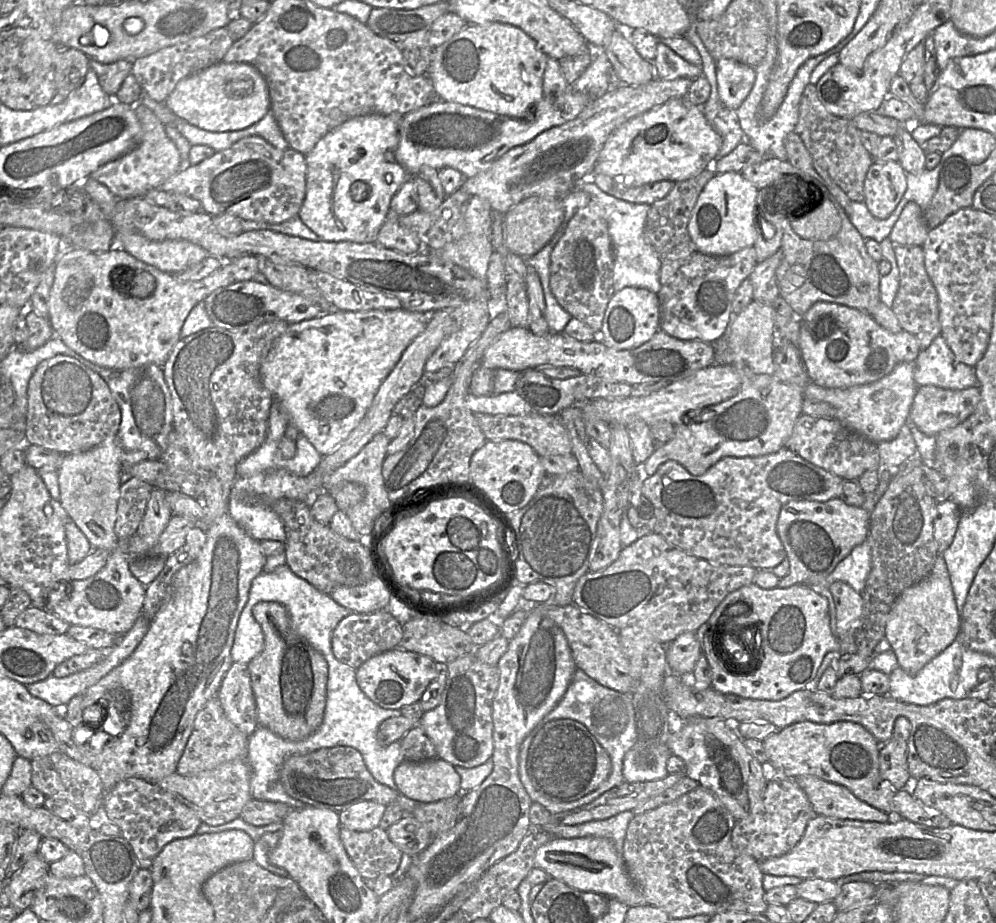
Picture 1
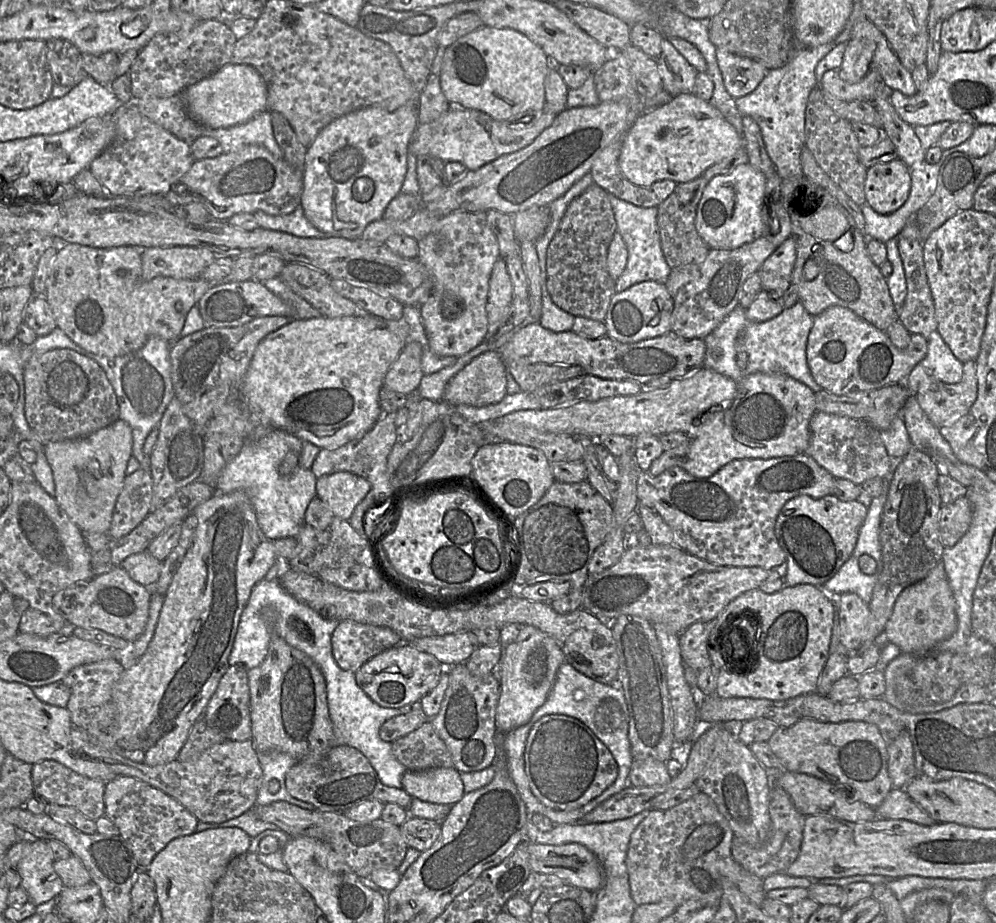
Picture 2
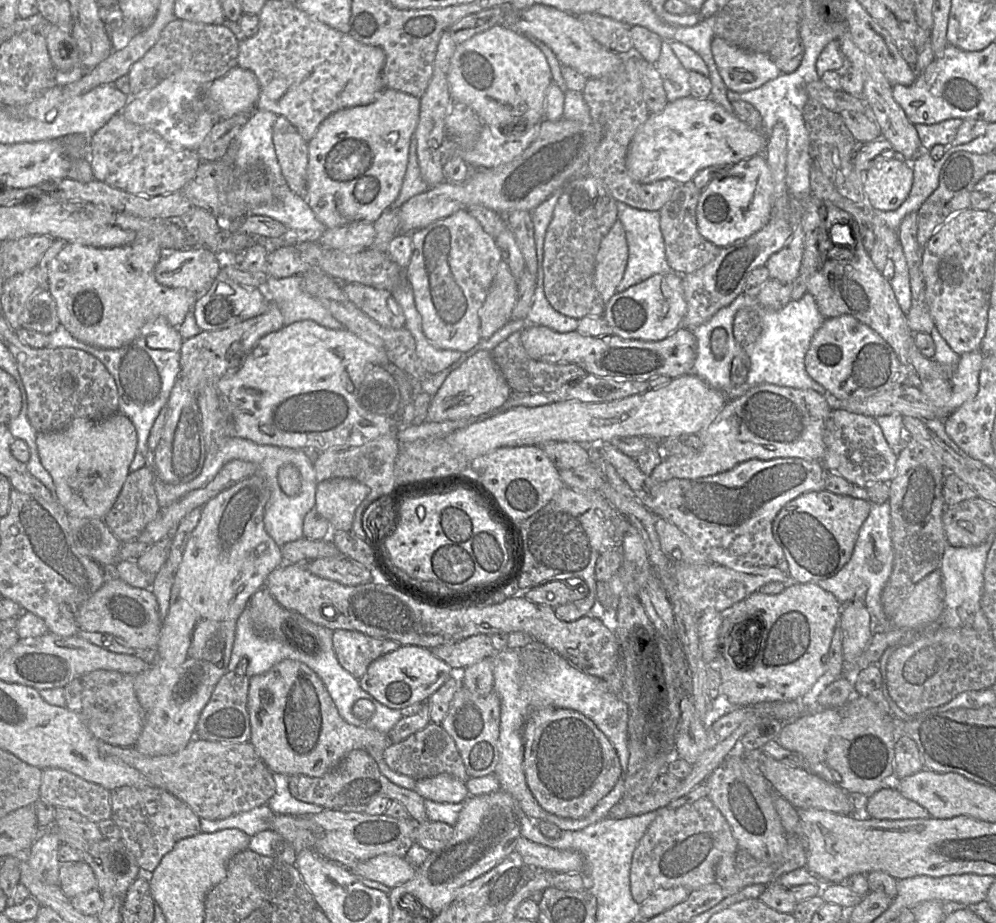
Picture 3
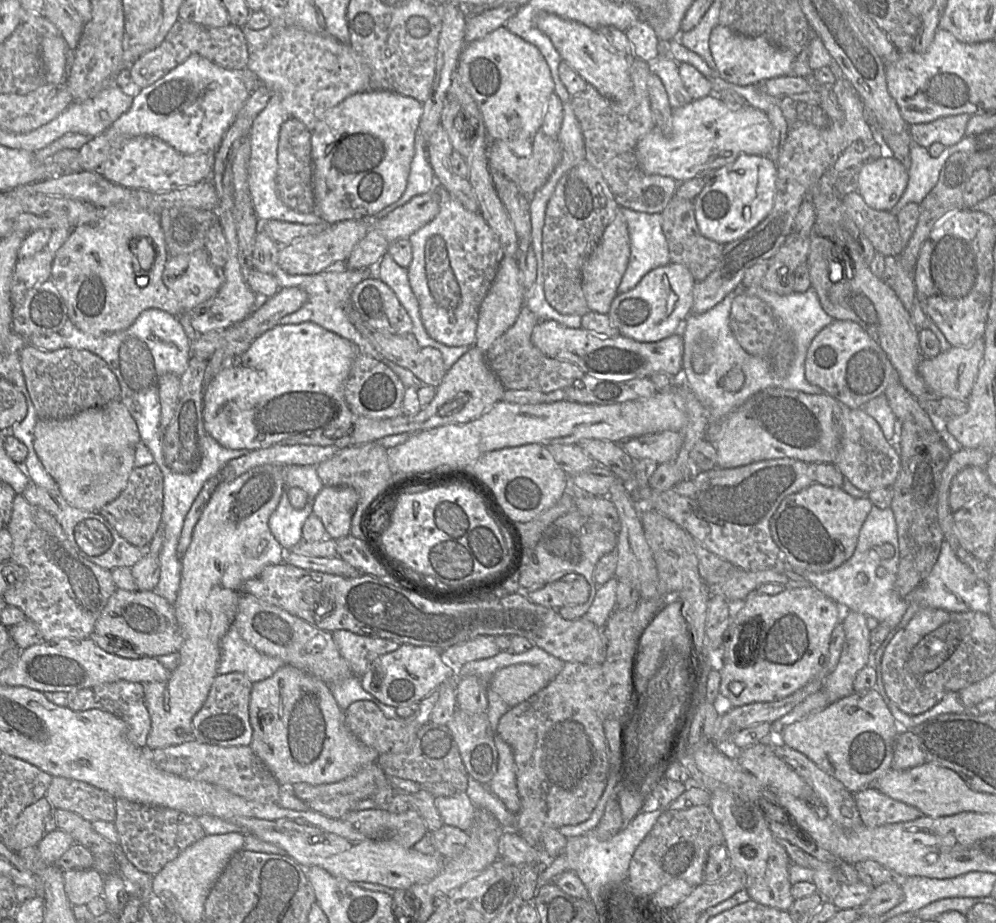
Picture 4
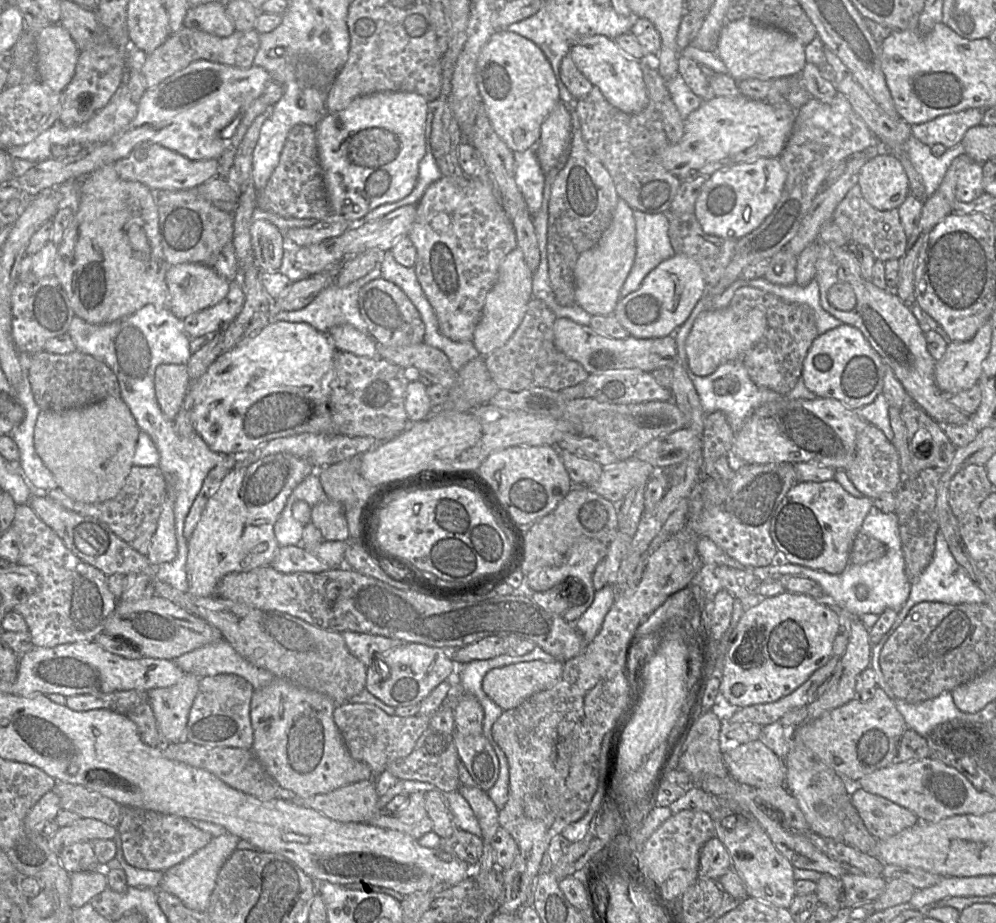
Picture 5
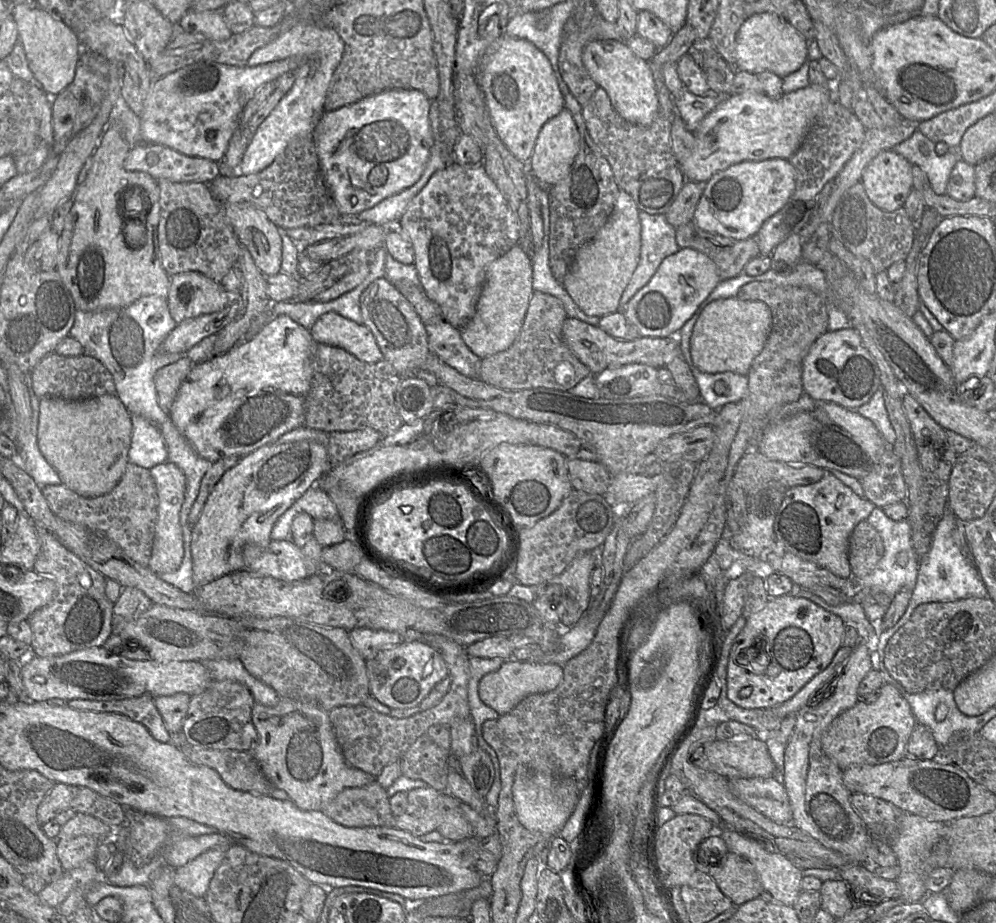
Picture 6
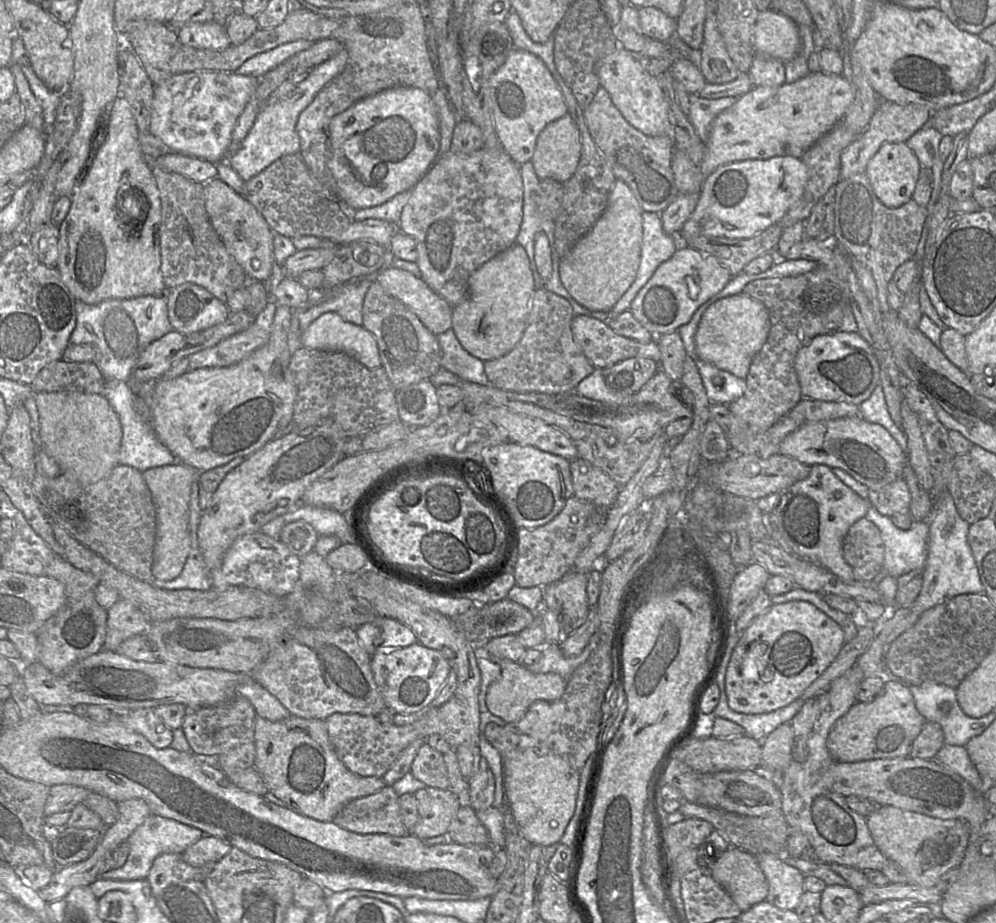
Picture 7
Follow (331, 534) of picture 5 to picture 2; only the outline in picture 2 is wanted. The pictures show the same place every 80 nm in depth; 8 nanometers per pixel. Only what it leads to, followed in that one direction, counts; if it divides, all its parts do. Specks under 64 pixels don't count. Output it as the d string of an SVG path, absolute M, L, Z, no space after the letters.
M336 472L316 481L316 497L325 503L334 517L343 520L349 520L370 489L367 480L350 472Z

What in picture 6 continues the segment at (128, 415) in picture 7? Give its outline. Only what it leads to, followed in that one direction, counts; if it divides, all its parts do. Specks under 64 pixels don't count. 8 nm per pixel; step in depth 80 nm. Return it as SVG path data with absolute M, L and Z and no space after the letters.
M131 415L132 439L128 463L151 469L168 461L168 451L158 428L145 418Z

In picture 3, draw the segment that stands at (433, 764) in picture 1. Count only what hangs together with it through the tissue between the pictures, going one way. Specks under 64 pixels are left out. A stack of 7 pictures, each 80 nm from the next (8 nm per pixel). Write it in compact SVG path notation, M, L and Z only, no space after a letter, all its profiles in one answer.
M447 773L416 780L413 790L425 800L439 803L464 802L469 797L465 784Z

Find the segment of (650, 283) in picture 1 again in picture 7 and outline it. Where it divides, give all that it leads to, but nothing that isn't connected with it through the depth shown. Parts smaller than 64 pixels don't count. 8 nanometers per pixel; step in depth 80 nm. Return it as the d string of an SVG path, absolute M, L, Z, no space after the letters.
M643 211L643 239L639 270L632 285L610 310L610 319L629 310L637 293L650 280L657 268L670 259L678 248L678 237L667 234L663 230L661 213Z

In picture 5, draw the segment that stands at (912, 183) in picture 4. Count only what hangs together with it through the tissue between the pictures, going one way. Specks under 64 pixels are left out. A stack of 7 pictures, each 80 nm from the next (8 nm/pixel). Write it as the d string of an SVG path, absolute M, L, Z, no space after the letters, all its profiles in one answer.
M911 135L907 141L907 153L915 170L922 178L926 197L929 197L940 186L952 160L965 154L965 148L959 143L947 149L940 157L935 157L931 153L930 146Z

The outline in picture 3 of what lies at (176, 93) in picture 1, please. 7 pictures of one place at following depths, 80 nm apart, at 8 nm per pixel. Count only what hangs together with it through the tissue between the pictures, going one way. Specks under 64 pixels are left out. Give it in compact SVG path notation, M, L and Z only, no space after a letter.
M236 66L213 80L206 87L204 97L210 108L223 119L256 108L260 90L256 75Z

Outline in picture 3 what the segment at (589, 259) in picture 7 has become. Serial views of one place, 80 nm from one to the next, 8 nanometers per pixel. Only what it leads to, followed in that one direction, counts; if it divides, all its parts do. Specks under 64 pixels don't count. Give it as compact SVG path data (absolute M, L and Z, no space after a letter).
M617 219L601 241L596 256L594 284L605 304L618 293L616 288L623 278L628 254L625 230Z

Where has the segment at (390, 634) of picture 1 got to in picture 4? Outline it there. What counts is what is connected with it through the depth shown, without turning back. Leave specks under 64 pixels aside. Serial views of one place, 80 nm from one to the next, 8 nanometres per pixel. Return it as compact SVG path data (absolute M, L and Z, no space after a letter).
M336 630L331 634L341 656L349 665L353 675L358 677L366 672L376 658L400 646L392 640L362 636L348 630Z

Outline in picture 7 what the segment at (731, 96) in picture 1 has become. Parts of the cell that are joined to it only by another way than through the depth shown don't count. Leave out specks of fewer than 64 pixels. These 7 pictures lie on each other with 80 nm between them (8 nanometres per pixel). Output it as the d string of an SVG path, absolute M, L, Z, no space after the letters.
M772 9L759 11L753 45L755 53L765 54L786 64L797 56L801 47L797 25Z

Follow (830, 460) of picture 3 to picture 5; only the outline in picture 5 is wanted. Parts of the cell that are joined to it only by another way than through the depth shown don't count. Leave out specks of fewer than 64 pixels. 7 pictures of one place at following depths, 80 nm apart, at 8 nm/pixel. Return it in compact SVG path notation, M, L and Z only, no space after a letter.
M867 423L857 437L855 460L846 470L854 486L866 497L874 499L883 493L895 493L901 482L900 457L896 448L876 426Z

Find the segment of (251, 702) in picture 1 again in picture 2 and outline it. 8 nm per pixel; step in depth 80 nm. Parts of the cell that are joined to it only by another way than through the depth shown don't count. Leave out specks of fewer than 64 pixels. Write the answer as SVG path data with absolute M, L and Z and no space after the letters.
M242 664L230 666L220 679L217 689L203 713L203 718L207 724L218 729L229 741L243 742L252 737L247 671Z

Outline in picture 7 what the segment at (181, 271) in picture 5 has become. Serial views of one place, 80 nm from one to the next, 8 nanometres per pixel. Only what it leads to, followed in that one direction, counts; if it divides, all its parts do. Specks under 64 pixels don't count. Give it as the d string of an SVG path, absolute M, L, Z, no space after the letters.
M193 283L167 289L166 298L172 329L183 334L191 334L219 324L230 313L226 303Z

